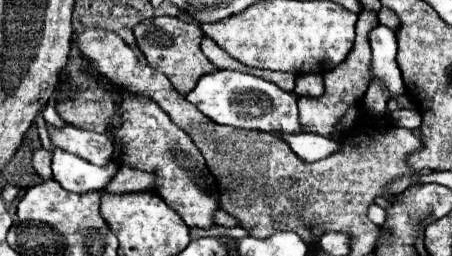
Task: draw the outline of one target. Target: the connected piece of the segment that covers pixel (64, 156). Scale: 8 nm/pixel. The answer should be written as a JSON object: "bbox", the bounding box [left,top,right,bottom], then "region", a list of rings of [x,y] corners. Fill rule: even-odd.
{"bbox":[34,102,118,195],"region":[[[51,102],[45,104],[42,110],[37,114],[34,121],[38,131],[40,131],[40,141],[42,141],[42,147],[48,149],[52,153],[52,171],[54,171],[54,179],[66,189],[66,191],[72,191],[72,193],[78,193],[78,195],[84,195],[84,193],[102,193],[106,189],[106,185],[114,179],[114,175],[118,173],[118,167],[116,163],[108,163],[104,167],[98,167],[98,165],[92,165],[68,151],[62,151],[60,147],[56,147],[52,141],[50,141],[50,135],[48,135],[48,127],[66,127],[66,123],[62,121],[62,117],[58,115],[56,107],[49,105]],[[46,108],[46,111],[44,109]],[[44,111],[44,118],[43,118]],[[48,125],[48,127],[46,127]]]}

